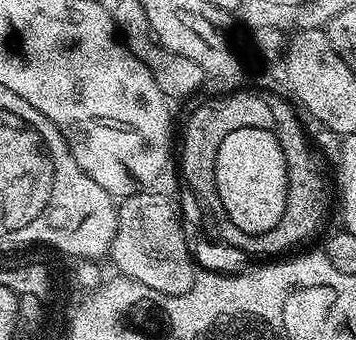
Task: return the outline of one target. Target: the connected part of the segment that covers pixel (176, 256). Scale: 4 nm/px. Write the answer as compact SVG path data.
M146 191L124 198L117 210L117 238L111 258L122 277L143 283L163 295L187 295L199 276L198 266L189 253L189 242L177 209L161 193Z

